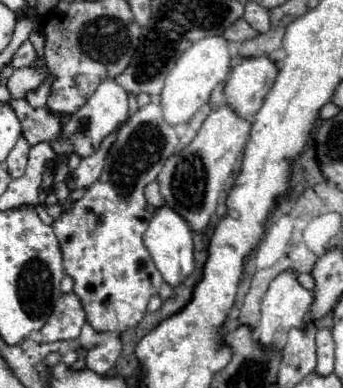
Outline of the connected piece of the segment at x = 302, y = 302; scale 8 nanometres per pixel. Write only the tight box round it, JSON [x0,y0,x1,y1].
[258,271,312,349]

